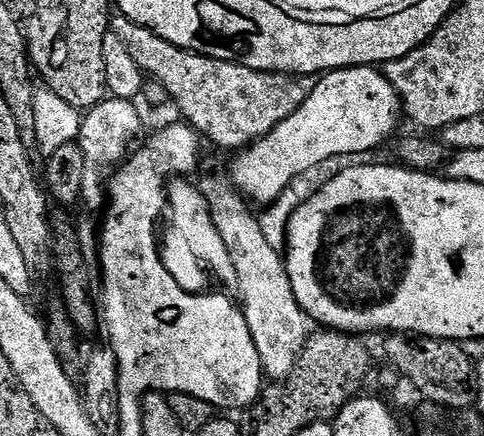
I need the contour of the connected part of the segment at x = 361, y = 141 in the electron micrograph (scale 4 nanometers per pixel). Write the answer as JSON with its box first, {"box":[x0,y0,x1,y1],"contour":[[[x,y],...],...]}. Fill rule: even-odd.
{"box":[228,65,400,207],"contour":[[[360,65],[353,69],[335,69],[319,76],[314,83],[314,89],[312,85],[304,103],[300,103],[300,107],[296,107],[296,111],[292,111],[292,115],[284,119],[284,123],[272,127],[268,135],[233,154],[234,162],[230,165],[228,176],[239,193],[249,198],[251,202],[259,201],[259,206],[265,207],[271,201],[275,201],[296,178],[304,175],[304,171],[312,171],[312,167],[324,163],[324,159],[349,158],[350,153],[366,153],[369,149],[384,144],[386,140],[389,142],[399,132],[397,131],[398,113],[400,117],[398,93],[381,68]]]}

